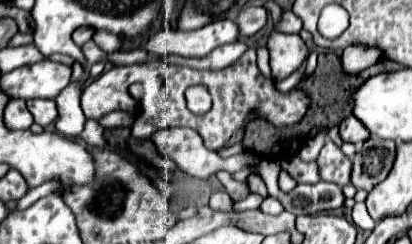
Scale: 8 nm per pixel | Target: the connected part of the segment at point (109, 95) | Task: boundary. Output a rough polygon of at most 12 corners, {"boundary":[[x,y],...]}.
{"boundary":[[120,65],[88,83],[84,115],[100,121],[118,109],[136,113],[128,87],[160,65]]}

